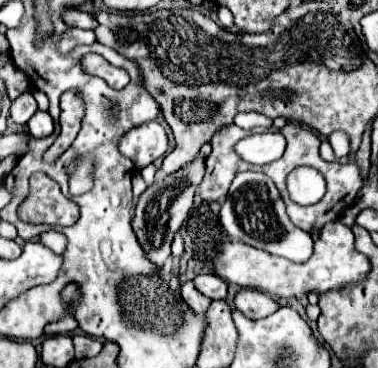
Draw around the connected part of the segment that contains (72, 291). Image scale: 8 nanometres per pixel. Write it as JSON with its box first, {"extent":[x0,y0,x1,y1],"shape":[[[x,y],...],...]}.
{"extent":[62,283,82,305],"shape":[[[76,283],[66,285],[66,287],[64,287],[64,291],[62,291],[62,299],[66,301],[66,305],[76,305],[80,297],[82,297],[82,293],[80,293],[80,289],[78,289],[78,285],[76,285]]]}

